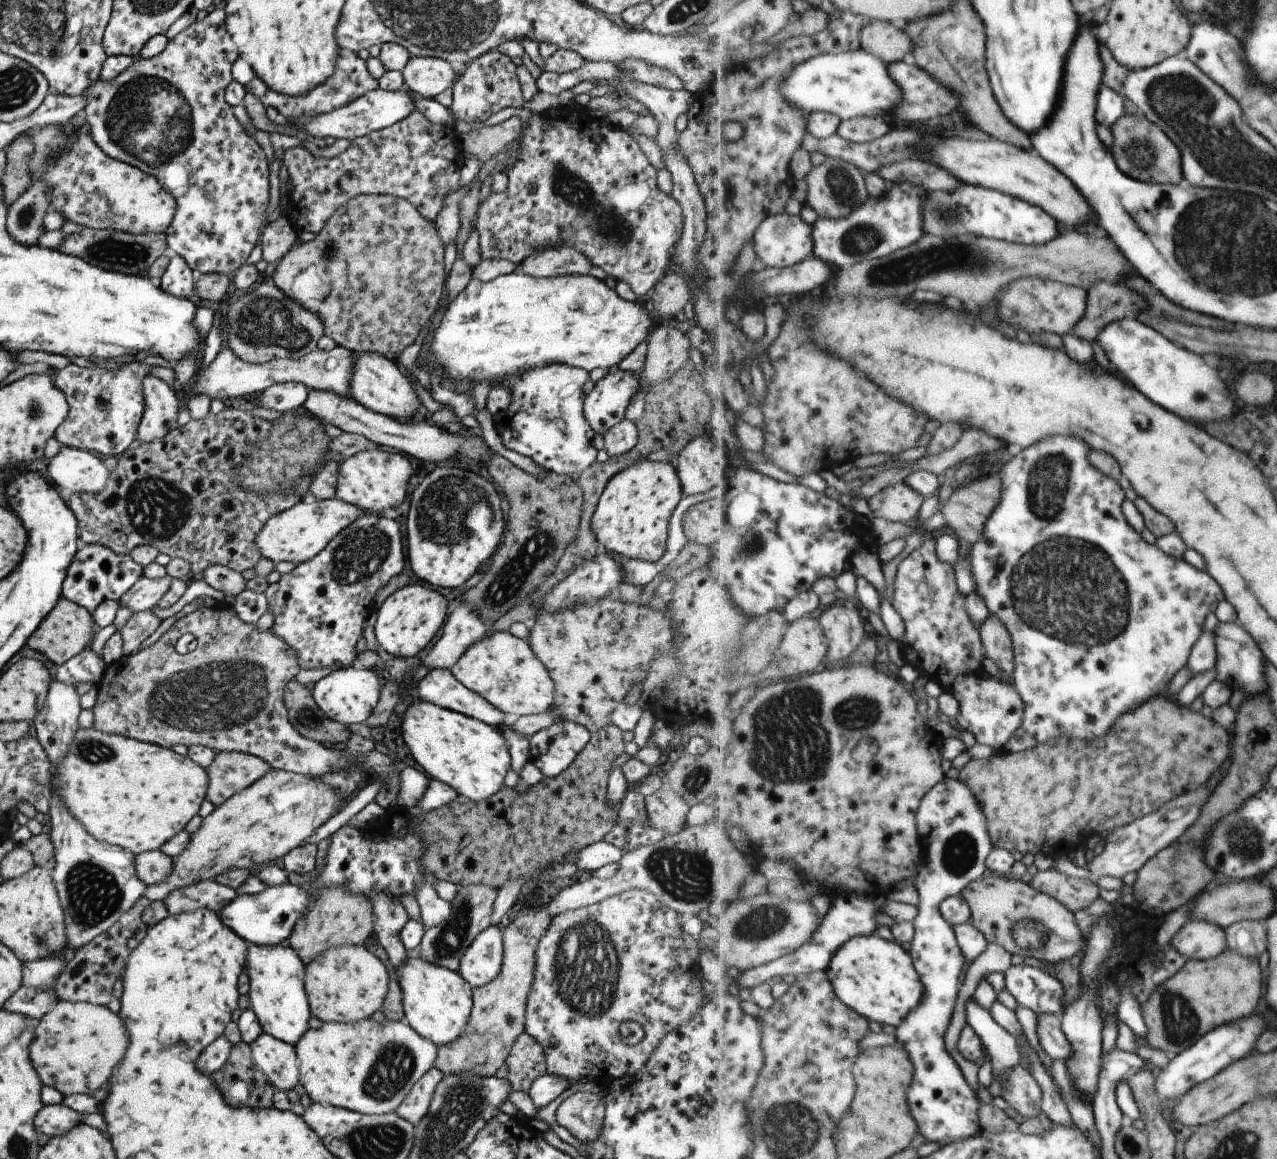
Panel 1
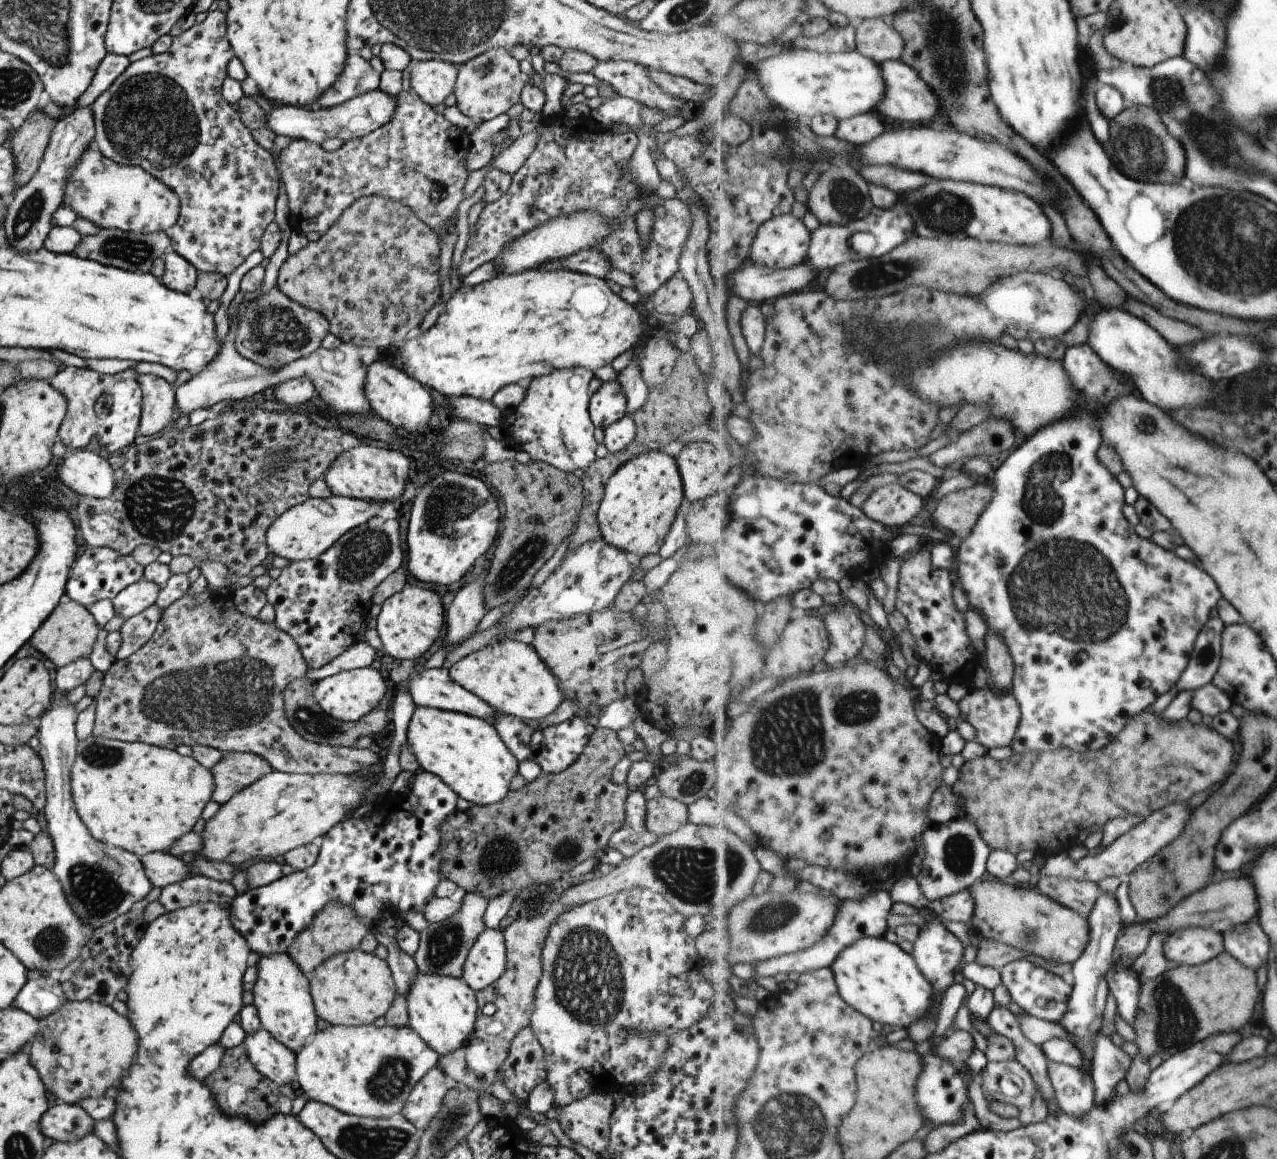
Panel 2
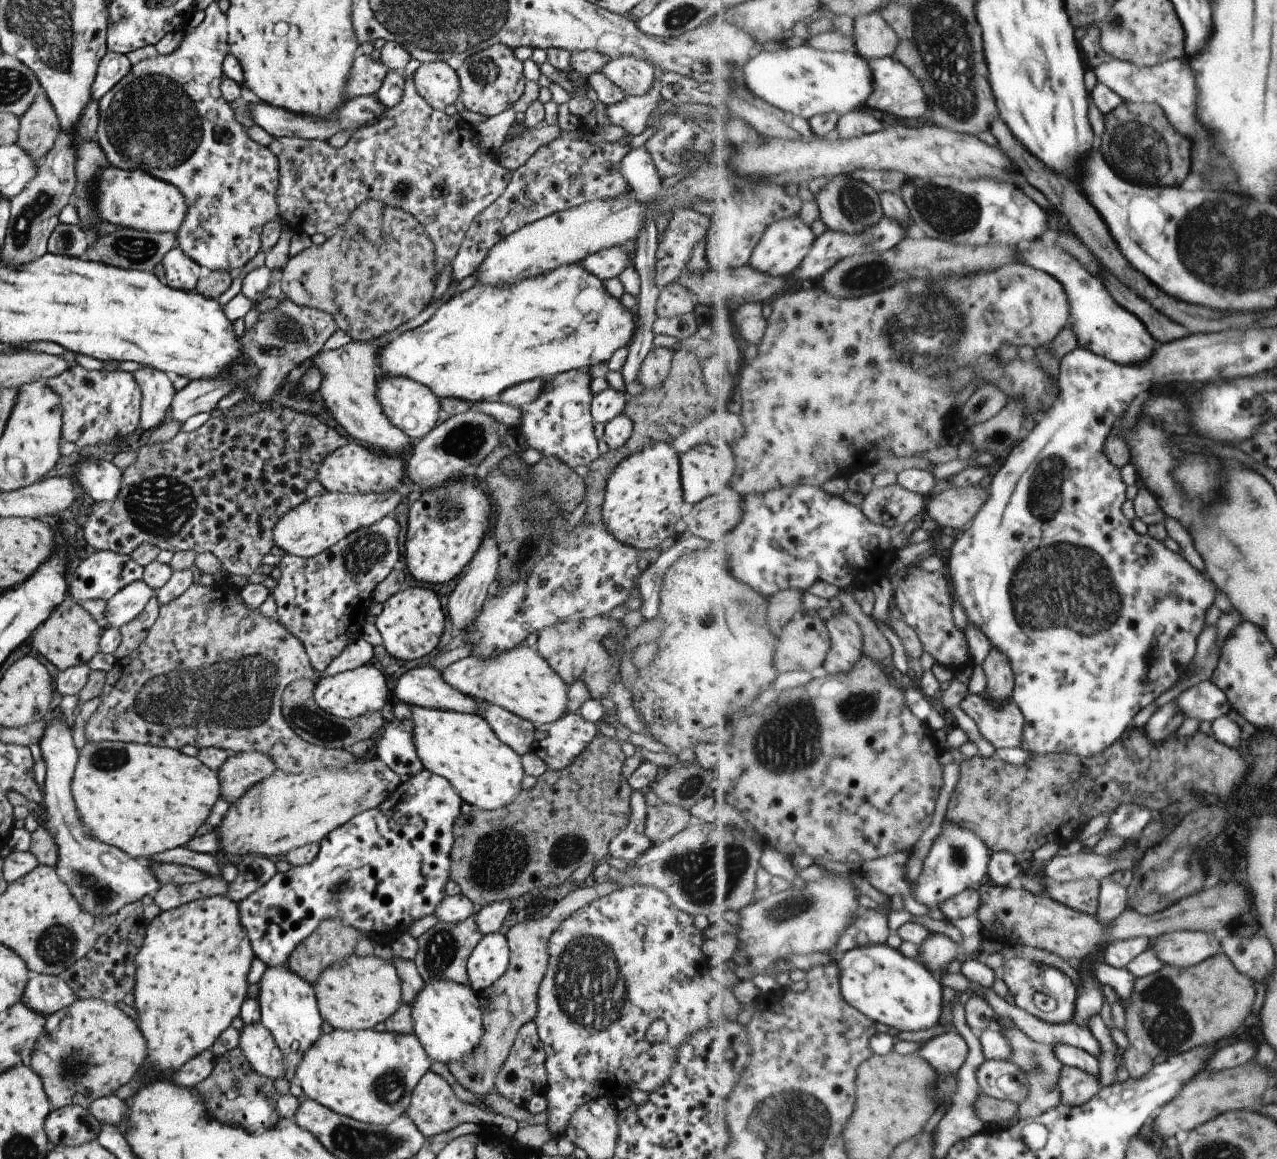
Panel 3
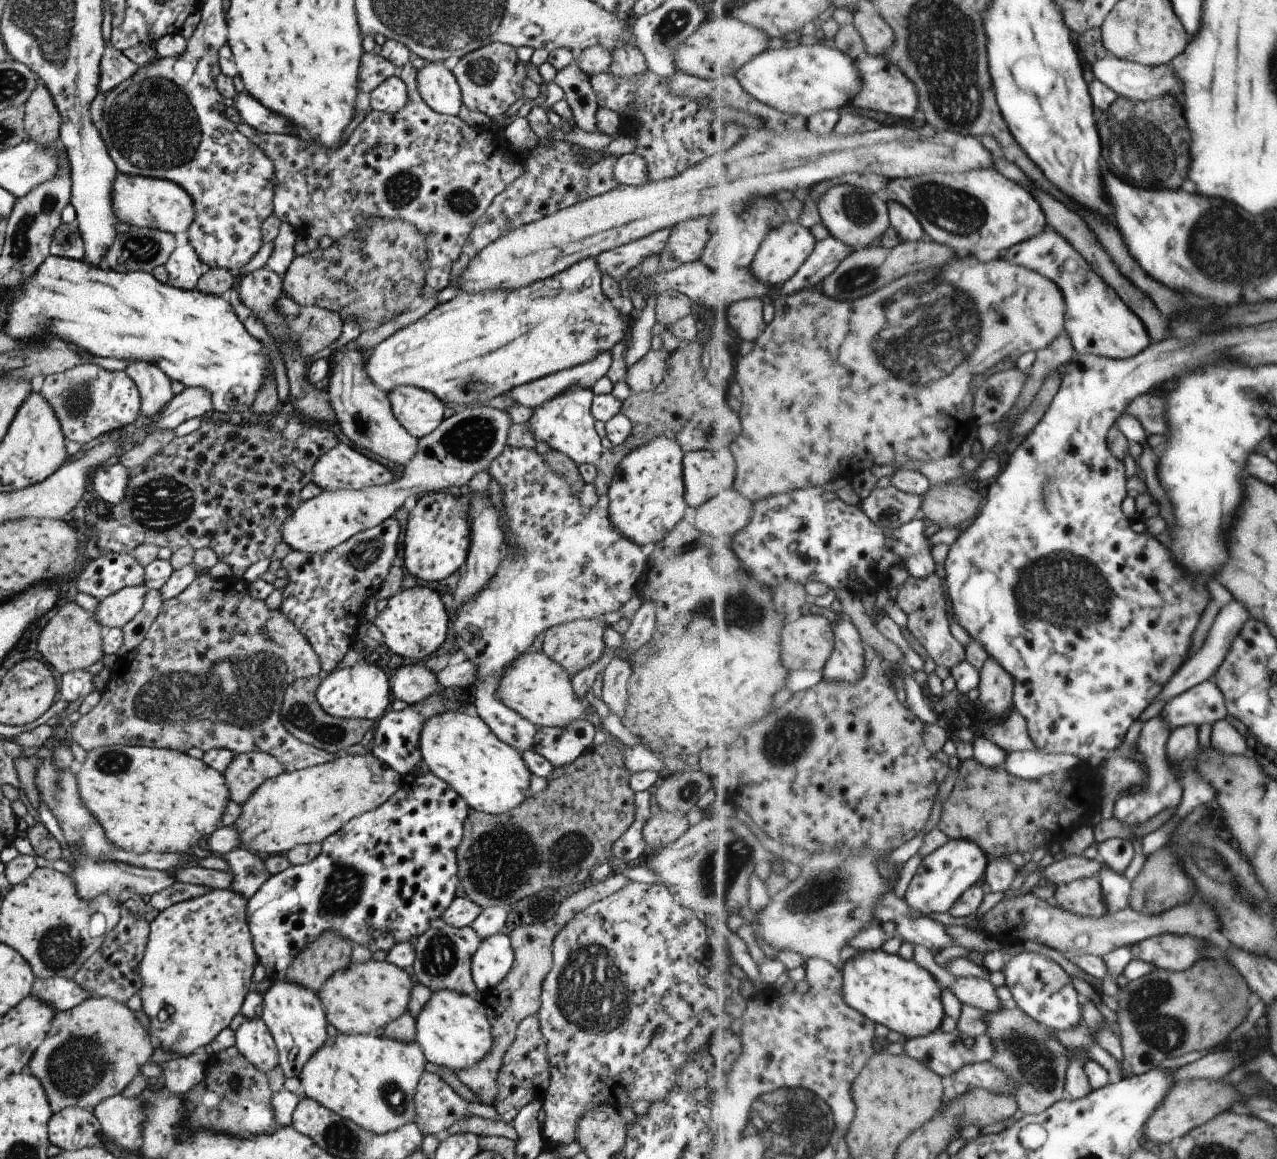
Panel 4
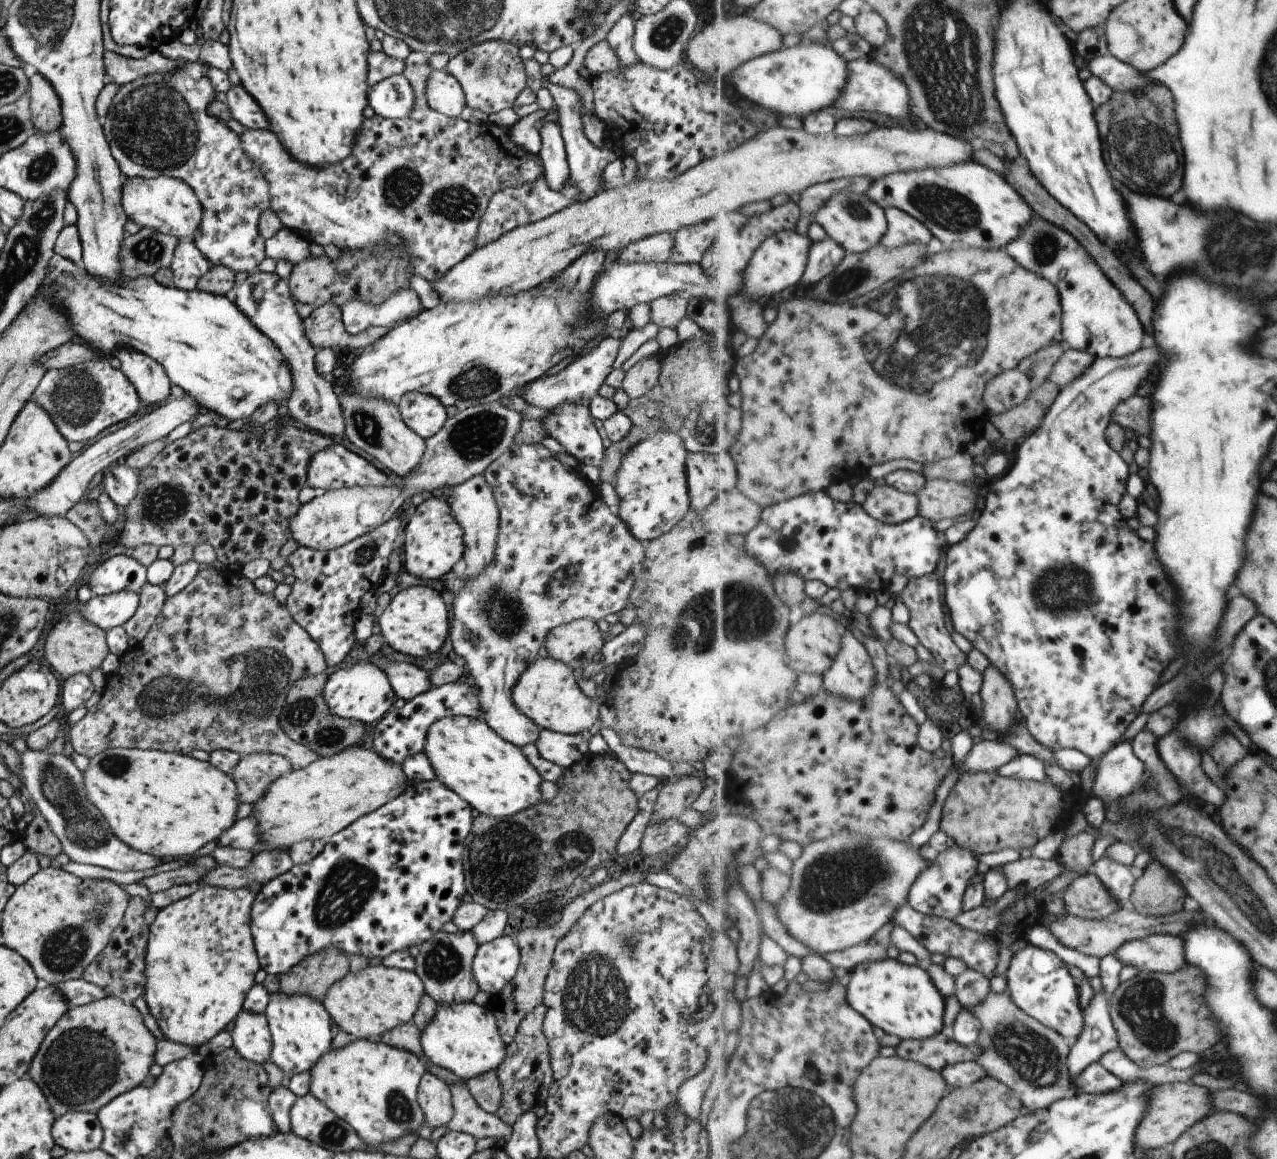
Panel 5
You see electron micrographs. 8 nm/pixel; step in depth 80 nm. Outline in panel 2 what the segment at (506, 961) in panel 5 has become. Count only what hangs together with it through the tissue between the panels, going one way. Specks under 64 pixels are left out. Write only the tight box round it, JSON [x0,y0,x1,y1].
[461,929,505,993]

